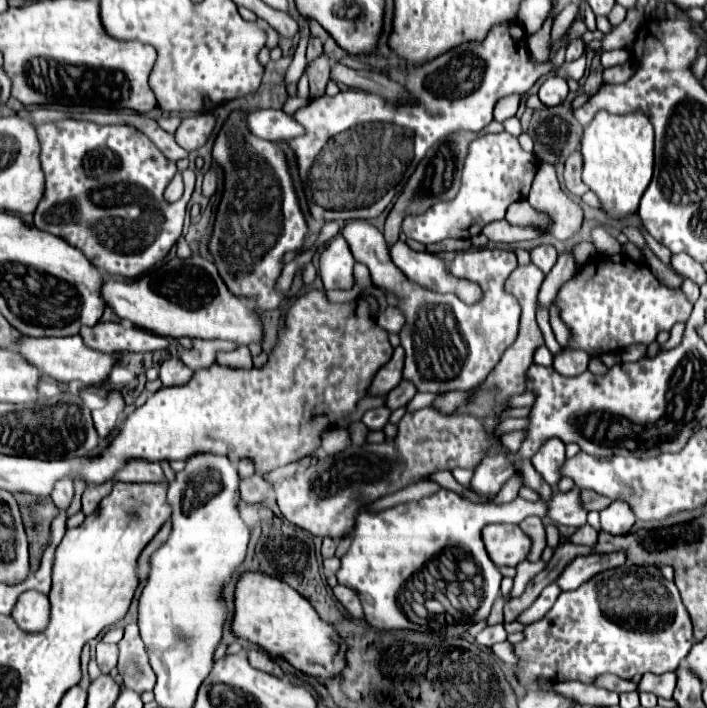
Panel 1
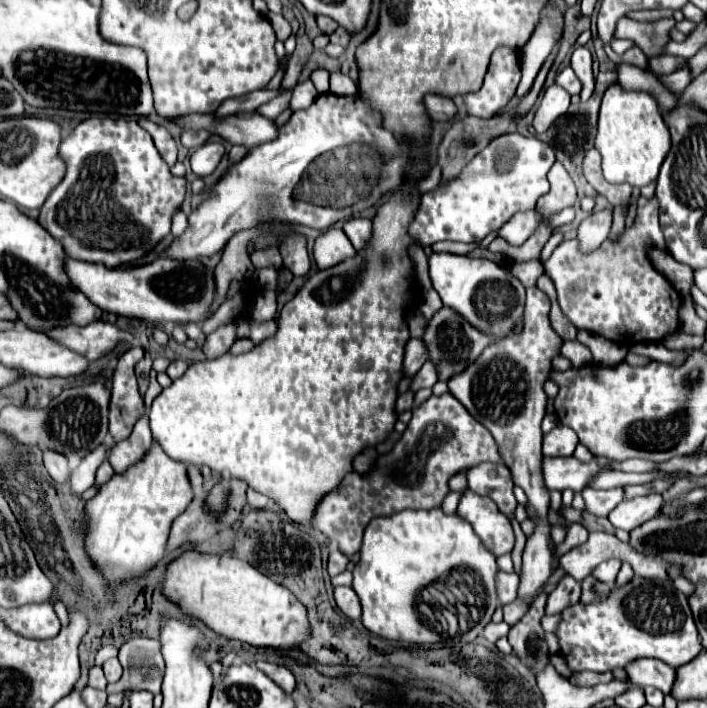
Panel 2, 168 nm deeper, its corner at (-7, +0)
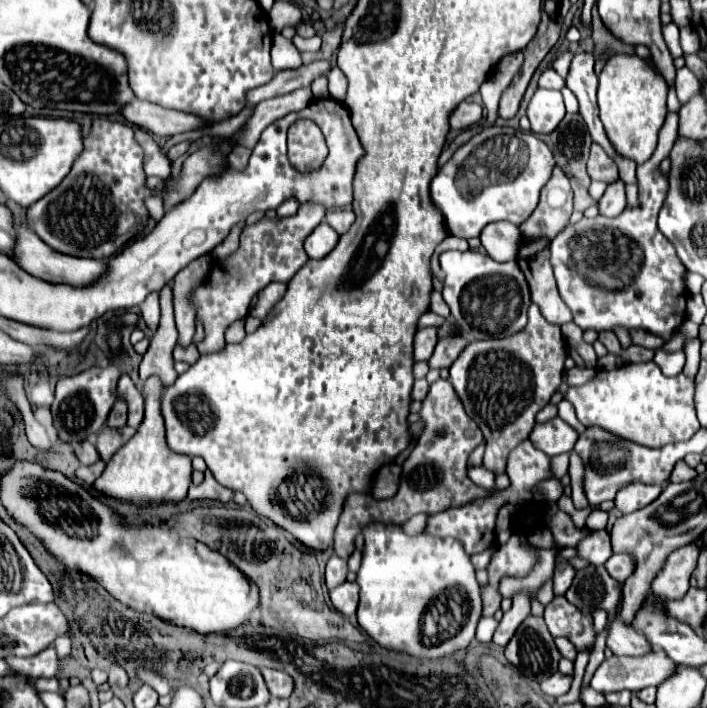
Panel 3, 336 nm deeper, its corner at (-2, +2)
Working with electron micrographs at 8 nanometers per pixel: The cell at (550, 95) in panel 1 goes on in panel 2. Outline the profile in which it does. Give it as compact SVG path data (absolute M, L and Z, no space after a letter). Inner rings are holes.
M557 84L549 86L545 92L543 92L543 100L535 112L535 118L533 118L533 126L537 130L537 134L543 134L545 128L549 128L559 116L563 116L569 108L569 92Z

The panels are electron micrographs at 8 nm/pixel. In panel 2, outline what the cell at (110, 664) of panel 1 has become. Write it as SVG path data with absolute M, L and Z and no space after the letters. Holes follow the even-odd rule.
M111 658L111 660L107 660L105 664L103 664L103 672L105 672L105 678L107 678L107 682L117 682L119 678L121 678L121 664L119 664L119 660L117 658Z

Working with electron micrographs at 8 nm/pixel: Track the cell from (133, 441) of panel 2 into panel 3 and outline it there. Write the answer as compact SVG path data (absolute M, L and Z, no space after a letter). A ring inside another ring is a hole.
M104 426L102 432L98 434L98 444L96 444L100 458L102 458L104 462L110 462L110 458L116 454L116 450L118 450L120 446L124 446L124 444L134 436L134 432L136 432L136 430L130 428L130 426L124 426L124 428L120 428L120 430L108 430L108 428Z

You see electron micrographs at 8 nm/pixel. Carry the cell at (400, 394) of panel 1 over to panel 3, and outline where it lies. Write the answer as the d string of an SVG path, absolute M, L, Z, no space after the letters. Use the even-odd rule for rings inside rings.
M454 336L454 338L444 338L436 344L436 350L432 354L432 358L428 360L430 370L442 370L442 368L450 368L452 362L458 358L458 354L464 350L466 346L466 338L464 336Z

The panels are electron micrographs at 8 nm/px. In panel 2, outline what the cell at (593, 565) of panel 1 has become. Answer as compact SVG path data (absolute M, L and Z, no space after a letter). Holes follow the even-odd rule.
M609 560L609 562L603 562L603 564L599 564L595 570L593 570L593 576L597 578L597 580L601 580L601 582L607 582L607 584L615 584L615 578L617 578L617 574L619 574L619 570L621 570L621 562L619 560Z

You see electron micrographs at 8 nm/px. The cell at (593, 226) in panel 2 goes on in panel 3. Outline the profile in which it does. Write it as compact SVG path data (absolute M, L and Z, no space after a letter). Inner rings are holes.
M618 180L610 184L604 192L604 196L598 200L598 210L602 216L614 218L626 208L626 194L624 194L624 184Z

